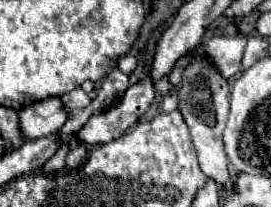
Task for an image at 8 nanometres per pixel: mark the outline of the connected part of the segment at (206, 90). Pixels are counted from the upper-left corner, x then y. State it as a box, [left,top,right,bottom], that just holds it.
[178,59,230,187]

